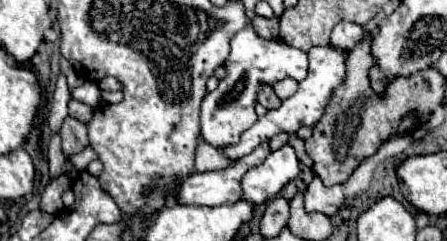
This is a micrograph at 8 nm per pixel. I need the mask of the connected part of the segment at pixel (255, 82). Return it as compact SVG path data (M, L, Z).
M251 26L241 30L231 40L231 54L225 62L227 76L219 82L217 90L209 92L201 102L201 138L213 148L237 144L239 136L257 122L255 98L259 84L275 84L289 76L301 82L307 76L307 66L309 60L303 50L287 46L279 40L263 40Z

